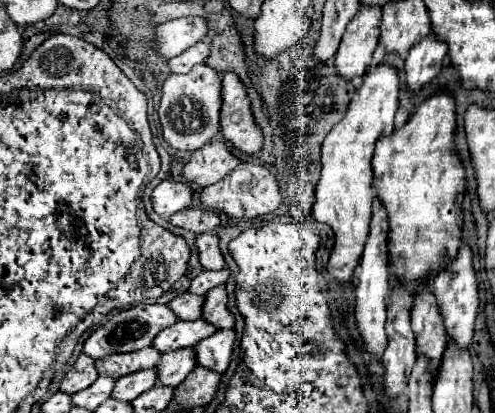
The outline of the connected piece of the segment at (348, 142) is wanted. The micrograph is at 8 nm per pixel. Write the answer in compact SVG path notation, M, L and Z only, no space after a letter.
M389 65L371 67L365 77L361 89L355 91L347 115L331 129L331 133L323 141L321 149L321 179L315 187L315 203L313 203L313 219L319 223L327 223L333 229L333 251L327 263L327 271L335 277L339 285L347 285L353 281L355 267L363 255L363 247L369 235L371 221L371 157L375 151L375 143L381 135L391 135L393 117L397 111L399 99L399 75Z

